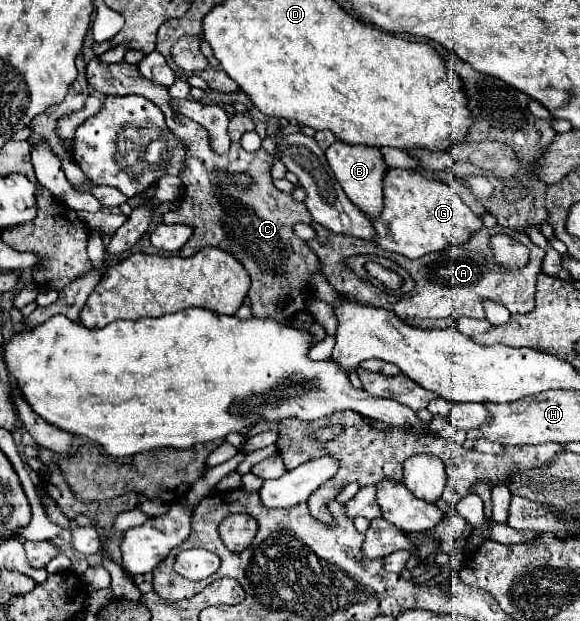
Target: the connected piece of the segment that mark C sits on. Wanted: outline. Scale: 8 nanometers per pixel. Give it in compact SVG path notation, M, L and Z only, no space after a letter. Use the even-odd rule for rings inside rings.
M97 56L89 60L87 64L87 80L89 86L97 92L109 96L127 96L127 94L139 94L149 100L153 100L165 114L167 128L175 134L177 140L181 140L185 148L185 166L179 174L181 182L185 184L185 196L175 212L163 214L163 222L167 224L187 224L193 228L191 240L179 250L179 256L193 256L203 246L219 246L233 254L249 272L251 276L251 290L247 294L253 318L271 318L281 324L305 330L311 334L313 342L325 338L325 328L319 322L303 322L299 320L299 308L307 308L305 290L311 288L311 278L315 274L321 274L319 258L311 248L307 248L307 242L301 240L293 226L299 222L311 224L313 218L307 212L307 206L303 202L297 202L291 194L281 192L271 182L271 156L263 152L261 148L257 152L247 152L241 148L239 138L243 132L253 130L253 122L243 116L235 114L229 122L229 138L231 148L223 156L217 152L211 152L211 138L207 136L207 130L203 130L201 124L195 124L191 118L185 118L169 108L169 94L167 88L149 82L147 78L137 72L135 64L103 64ZM225 172L247 172L253 176L255 186L247 192L237 190L225 180Z

